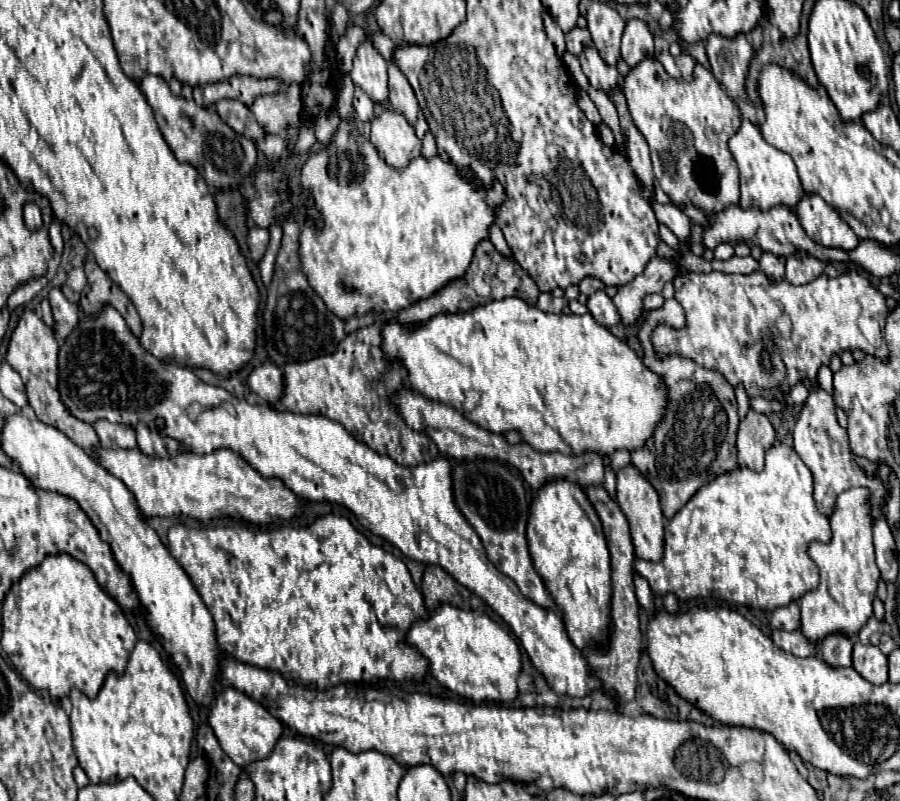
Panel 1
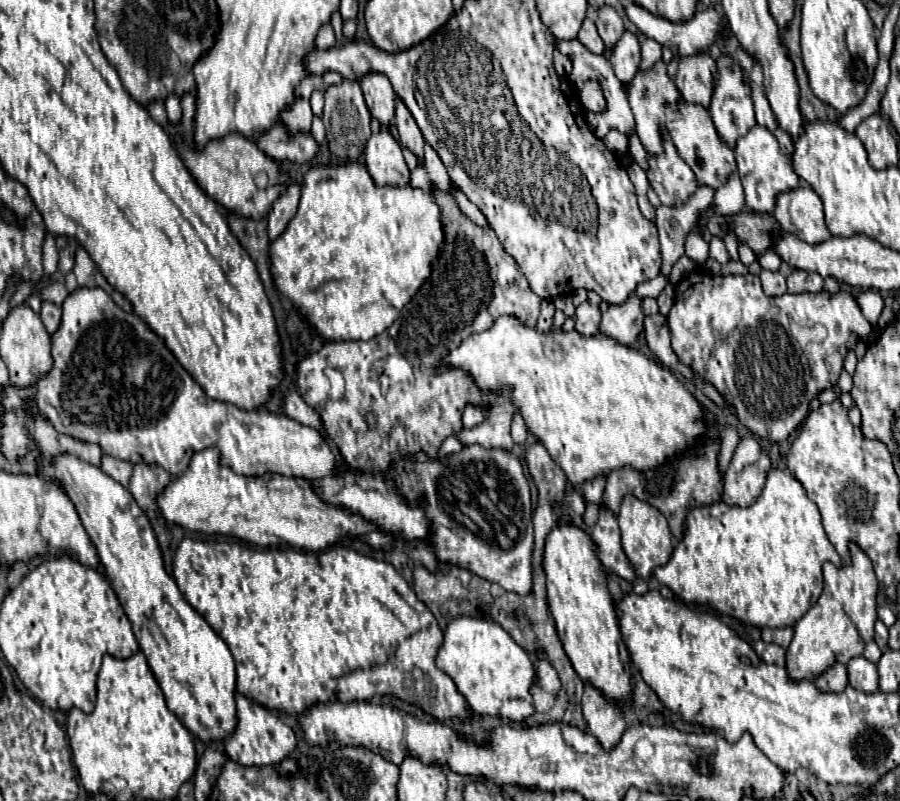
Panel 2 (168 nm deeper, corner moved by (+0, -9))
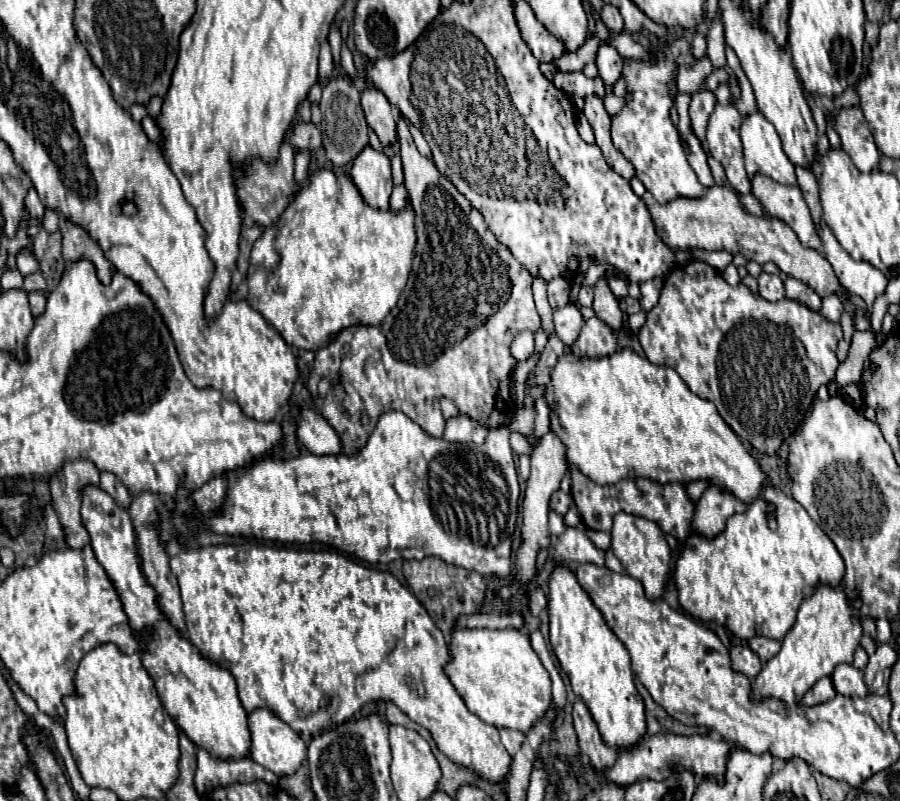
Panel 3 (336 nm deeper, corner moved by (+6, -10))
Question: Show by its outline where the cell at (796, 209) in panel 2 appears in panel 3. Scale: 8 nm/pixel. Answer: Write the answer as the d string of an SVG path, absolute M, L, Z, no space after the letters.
M756 173L750 183L754 197L758 197L770 217L776 217L790 225L806 247L818 249L822 245L822 239L816 233L816 225L812 223L810 209L798 185L788 187L760 173Z

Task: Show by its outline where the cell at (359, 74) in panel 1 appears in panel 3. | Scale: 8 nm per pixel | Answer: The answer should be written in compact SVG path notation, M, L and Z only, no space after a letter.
M366 87L362 93L362 107L366 113L366 121L378 135L382 147L392 145L396 141L396 121L386 95L376 87Z

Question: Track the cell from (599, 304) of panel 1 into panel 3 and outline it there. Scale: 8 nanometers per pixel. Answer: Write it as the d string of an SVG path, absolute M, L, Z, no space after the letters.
M568 303L566 307L554 311L554 325L556 325L556 335L560 337L560 341L566 347L570 347L578 339L584 319L582 319L580 311L572 303Z

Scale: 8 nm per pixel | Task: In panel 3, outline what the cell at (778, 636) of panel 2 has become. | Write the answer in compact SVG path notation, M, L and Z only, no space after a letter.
M756 635L748 641L748 647L760 657L762 663L766 663L768 659L772 659L778 651L780 651L780 641L776 639L768 639L768 637L762 637L762 635Z

